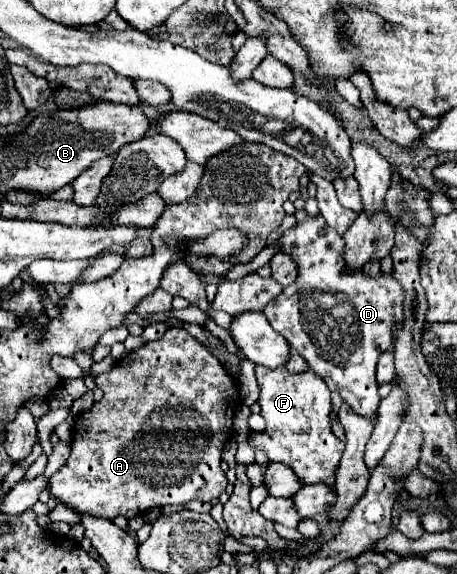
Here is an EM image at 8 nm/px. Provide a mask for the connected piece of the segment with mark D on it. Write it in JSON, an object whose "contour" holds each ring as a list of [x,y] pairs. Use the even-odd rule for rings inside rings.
{"contour":[[[305,218],[291,230],[287,230],[281,238],[281,250],[287,250],[297,266],[299,276],[297,280],[287,286],[275,300],[271,300],[263,314],[267,316],[269,324],[279,332],[291,348],[295,348],[309,364],[311,370],[315,370],[323,380],[327,382],[329,390],[335,390],[341,394],[341,398],[361,416],[377,420],[377,408],[379,408],[379,394],[377,394],[377,380],[375,380],[375,366],[379,356],[385,350],[393,348],[395,330],[403,324],[403,288],[393,278],[393,274],[377,274],[373,278],[359,272],[347,272],[343,252],[345,252],[345,240],[329,226],[325,226],[323,218]]]}

